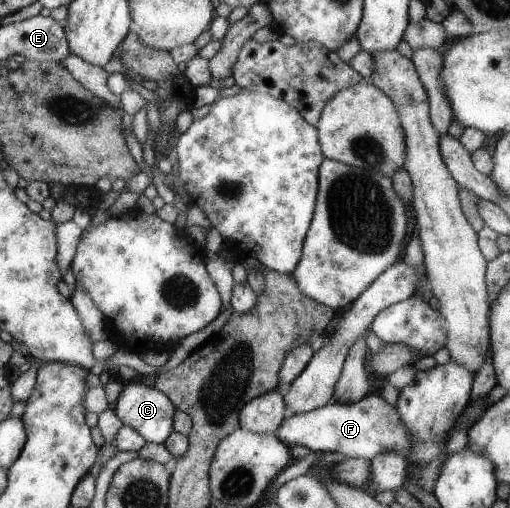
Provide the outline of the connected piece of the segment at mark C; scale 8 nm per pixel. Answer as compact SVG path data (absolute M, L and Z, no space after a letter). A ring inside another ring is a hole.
M130 382L120 390L120 396L114 406L114 415L120 423L130 426L145 439L145 442L162 444L173 433L174 417L177 414L173 403L161 391L153 387Z

